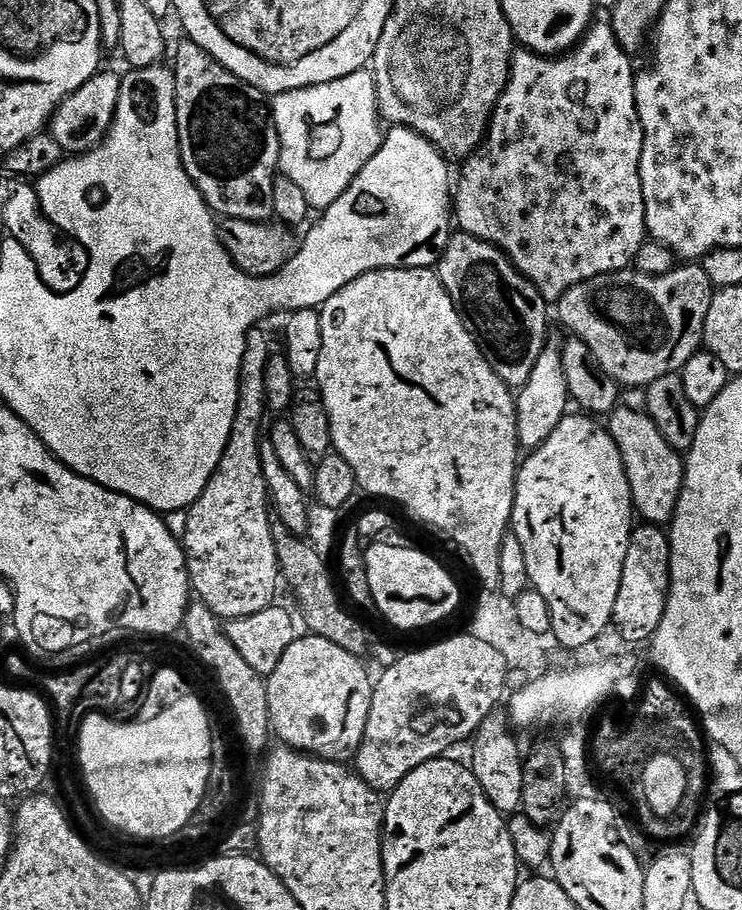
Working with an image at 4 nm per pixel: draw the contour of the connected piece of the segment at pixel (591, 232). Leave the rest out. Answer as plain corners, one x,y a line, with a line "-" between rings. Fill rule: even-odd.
608,22
593,23
575,47
568,49
563,55
540,56
532,51
517,51
512,58
512,68
508,71
504,93
498,98
496,108
492,111
488,134
478,151
463,161
460,184
458,180
454,188
454,220
459,231
500,249
549,302
558,302
564,297
566,290
570,290
570,286
578,286
578,282
631,269
638,250
646,242
646,202
642,198
640,177
644,131
636,109
636,72
632,68
632,60
633,57
621,47
611,23

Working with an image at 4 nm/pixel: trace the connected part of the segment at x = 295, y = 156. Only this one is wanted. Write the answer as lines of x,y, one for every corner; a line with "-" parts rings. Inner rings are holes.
371,71
279,93
270,107
280,139
279,171
306,194
312,210
323,210
338,202
380,148
382,121
376,110
376,79

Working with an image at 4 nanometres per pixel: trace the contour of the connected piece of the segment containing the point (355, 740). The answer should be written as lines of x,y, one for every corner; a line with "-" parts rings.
311,634
301,635
282,654
278,670
267,677
268,701
270,702
270,722
275,739
281,745
319,756
321,760
348,762
355,757
366,734
366,718
370,718
370,702
374,687
373,677
368,677
368,668
361,657
342,650
326,638

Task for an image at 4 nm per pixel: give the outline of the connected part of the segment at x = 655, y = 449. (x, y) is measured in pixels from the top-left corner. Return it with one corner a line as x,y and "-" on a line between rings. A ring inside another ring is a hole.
618,406
607,417
606,427
622,454
622,462
632,491
635,515
639,519
641,516
644,519
641,521
652,526
671,525
684,485
685,461
681,453
673,450
670,442
662,438
662,430
654,426
647,412
626,410
623,406

